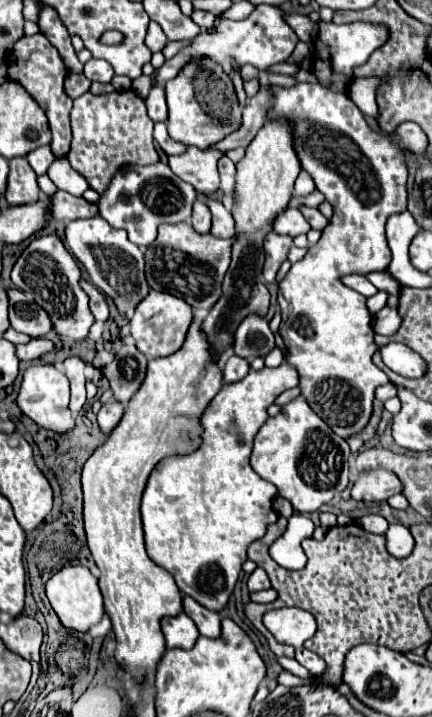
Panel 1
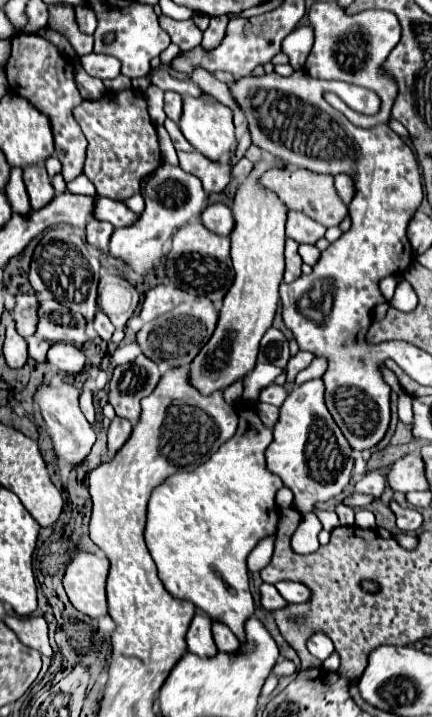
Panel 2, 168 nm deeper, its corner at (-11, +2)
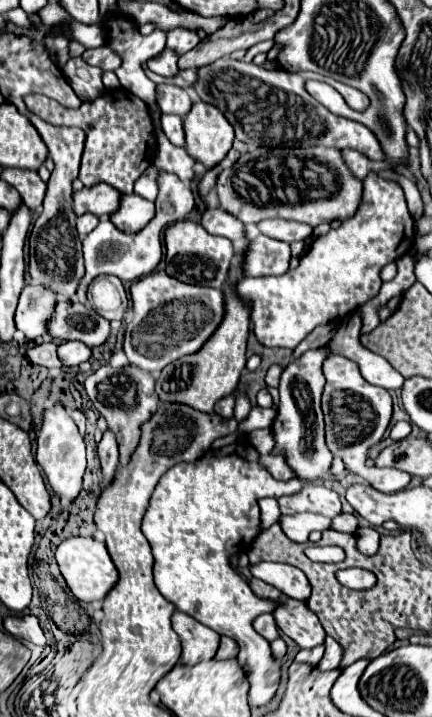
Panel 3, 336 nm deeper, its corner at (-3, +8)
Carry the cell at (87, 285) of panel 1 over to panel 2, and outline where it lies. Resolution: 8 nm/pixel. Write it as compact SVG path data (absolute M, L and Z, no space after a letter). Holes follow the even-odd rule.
M104 275L98 285L100 309L116 329L122 329L138 305L138 291L122 275Z

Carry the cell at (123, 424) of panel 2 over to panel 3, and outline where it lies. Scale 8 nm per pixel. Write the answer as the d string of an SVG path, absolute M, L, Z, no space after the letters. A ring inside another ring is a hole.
M106 431L102 441L98 443L98 459L102 463L102 473L104 473L104 485L110 485L110 481L116 477L118 473L118 445L116 445L116 437Z

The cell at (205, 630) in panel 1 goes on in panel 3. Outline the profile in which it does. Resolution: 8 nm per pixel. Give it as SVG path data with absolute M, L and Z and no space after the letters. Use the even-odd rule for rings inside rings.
M222 637L222 641L220 641L220 649L218 649L218 653L216 653L216 659L234 659L234 657L238 657L238 645L236 645L236 641L234 639L230 639L230 637Z

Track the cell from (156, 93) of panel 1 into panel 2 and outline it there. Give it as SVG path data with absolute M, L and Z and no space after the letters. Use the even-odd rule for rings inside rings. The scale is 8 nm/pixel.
M166 91L166 97L164 97L164 111L170 119L178 121L180 119L180 113L182 113L182 97L174 91Z

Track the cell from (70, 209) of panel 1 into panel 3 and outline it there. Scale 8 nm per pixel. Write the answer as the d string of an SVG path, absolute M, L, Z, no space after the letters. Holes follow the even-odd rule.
M132 193L122 197L120 209L110 219L120 231L136 233L138 229L144 229L144 225L148 225L148 221L152 221L154 215L156 215L154 203Z

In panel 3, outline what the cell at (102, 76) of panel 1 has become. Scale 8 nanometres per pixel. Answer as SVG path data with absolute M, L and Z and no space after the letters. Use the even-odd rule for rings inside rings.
M98 47L98 49L88 49L84 55L84 61L90 63L90 65L96 65L96 67L102 67L104 71L116 71L122 61L120 61L120 55L114 53L110 47Z

